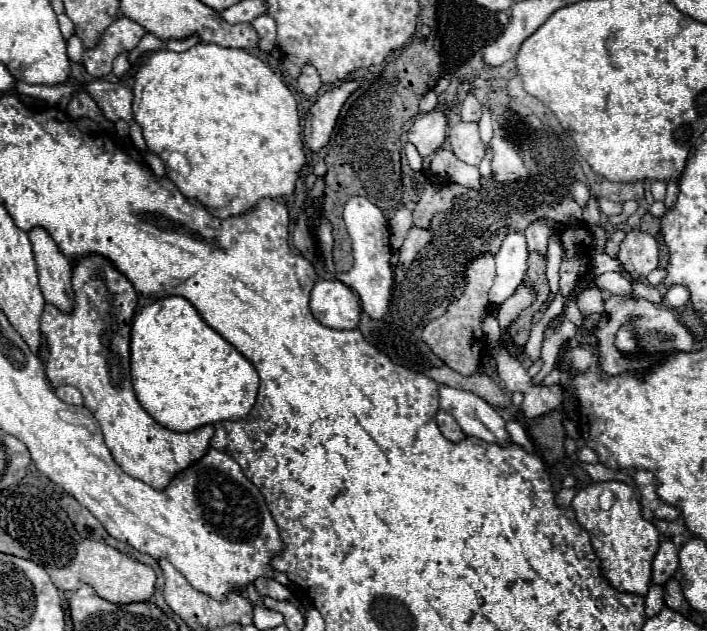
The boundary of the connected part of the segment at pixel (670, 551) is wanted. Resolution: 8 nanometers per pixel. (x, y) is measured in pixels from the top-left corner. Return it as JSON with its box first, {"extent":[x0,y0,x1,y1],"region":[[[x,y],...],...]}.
{"extent":[651,537,677,585],"region":[[[663,537],[663,541],[659,543],[657,555],[653,559],[653,577],[651,583],[655,585],[665,585],[669,577],[673,577],[675,569],[677,569],[677,547],[669,537]]]}

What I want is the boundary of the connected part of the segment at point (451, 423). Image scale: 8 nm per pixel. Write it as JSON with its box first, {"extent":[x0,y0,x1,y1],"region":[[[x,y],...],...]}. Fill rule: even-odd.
{"extent":[437,409,465,443],"region":[[[443,409],[437,413],[437,425],[439,425],[439,431],[441,431],[449,441],[457,443],[457,441],[465,439],[465,433],[461,431],[459,423],[457,423],[449,413],[445,413]]]}

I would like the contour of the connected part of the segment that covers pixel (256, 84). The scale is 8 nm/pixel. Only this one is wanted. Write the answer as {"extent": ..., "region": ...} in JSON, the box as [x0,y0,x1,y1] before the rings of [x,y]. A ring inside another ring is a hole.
{"extent":[133,43,305,217],"region":[[[197,43],[195,47],[191,47],[183,53],[175,53],[175,51],[169,51],[169,49],[159,49],[159,51],[151,53],[147,63],[141,65],[135,73],[133,117],[143,129],[143,137],[147,141],[149,151],[155,153],[157,157],[161,157],[161,161],[165,164],[167,177],[177,185],[177,189],[187,199],[195,199],[201,205],[205,205],[209,209],[215,209],[217,217],[231,217],[231,215],[245,213],[247,209],[251,209],[263,197],[277,199],[277,197],[291,195],[293,189],[295,189],[297,175],[299,175],[301,167],[305,165],[299,113],[297,113],[297,101],[295,101],[293,93],[287,89],[287,85],[281,81],[279,75],[275,75],[261,59],[253,57],[245,49],[227,49],[227,47],[221,47],[221,45],[215,45],[215,43]]]}

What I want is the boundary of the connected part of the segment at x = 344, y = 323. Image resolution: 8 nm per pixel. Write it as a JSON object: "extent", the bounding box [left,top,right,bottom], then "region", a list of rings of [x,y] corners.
{"extent":[311,281,361,329],"region":[[[317,281],[311,291],[313,317],[331,329],[357,329],[361,317],[359,297],[341,281]]]}

